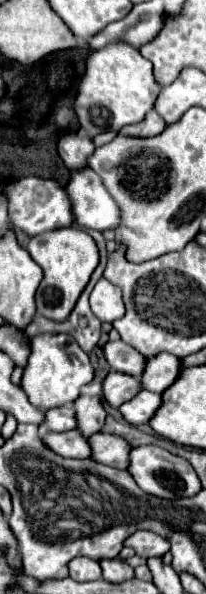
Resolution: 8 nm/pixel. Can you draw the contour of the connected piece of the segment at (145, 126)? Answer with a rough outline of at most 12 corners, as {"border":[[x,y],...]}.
{"border":[[154,110],[142,122],[124,126],[124,136],[160,134],[166,122]]}

